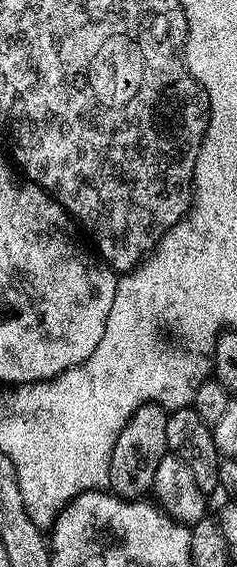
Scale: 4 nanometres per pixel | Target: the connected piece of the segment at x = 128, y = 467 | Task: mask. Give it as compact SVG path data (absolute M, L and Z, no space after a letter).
M148 403L137 407L121 427L121 433L117 435L117 443L113 443L109 459L109 489L115 496L139 499L146 494L143 492L151 489L153 479L157 475L157 466L169 453L165 439L167 415L168 410L161 408L160 405Z

